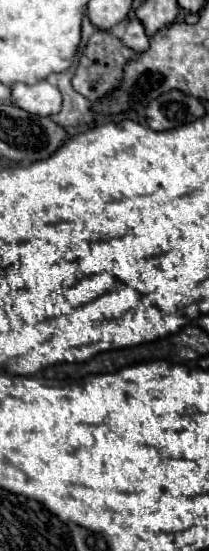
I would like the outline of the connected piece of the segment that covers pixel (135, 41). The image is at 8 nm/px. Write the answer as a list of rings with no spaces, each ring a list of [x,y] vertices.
[[[139,18],[129,20],[125,34],[121,36],[121,40],[125,42],[125,46],[133,48],[135,52],[143,52],[149,48],[149,36],[145,34],[145,26],[141,26]]]

